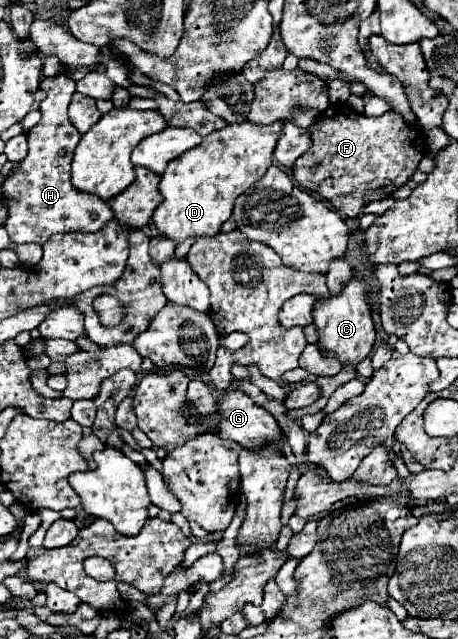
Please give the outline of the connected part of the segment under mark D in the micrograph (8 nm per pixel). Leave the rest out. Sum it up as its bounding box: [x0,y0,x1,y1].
[152,119,284,243]

